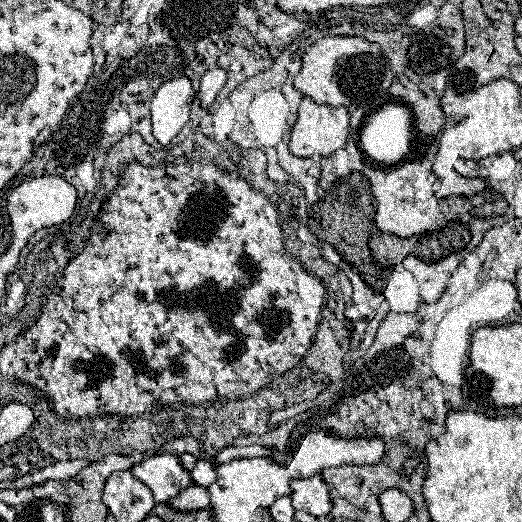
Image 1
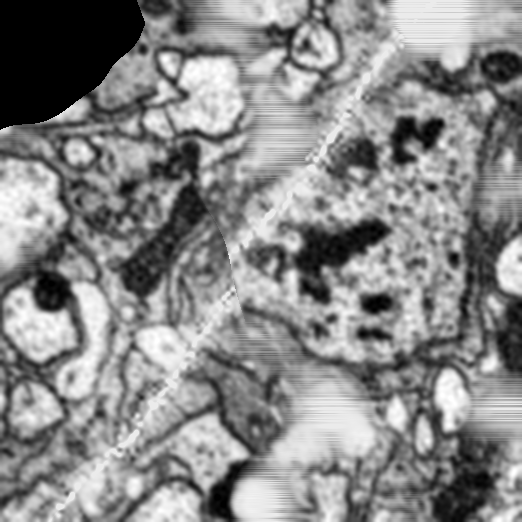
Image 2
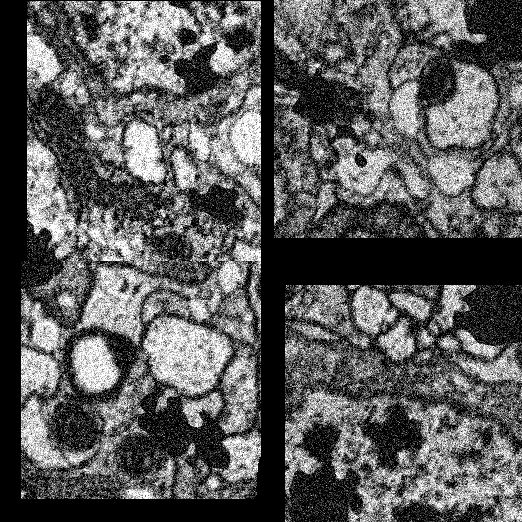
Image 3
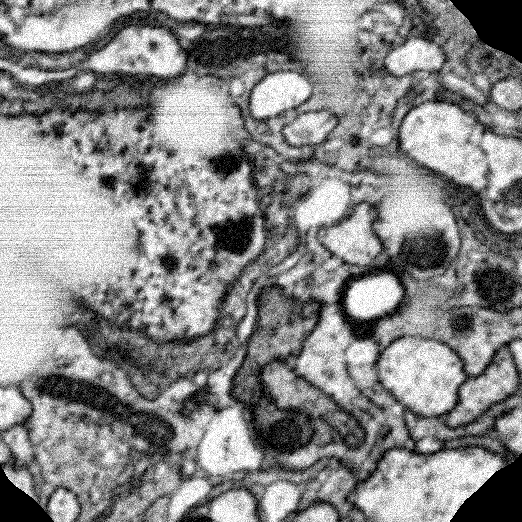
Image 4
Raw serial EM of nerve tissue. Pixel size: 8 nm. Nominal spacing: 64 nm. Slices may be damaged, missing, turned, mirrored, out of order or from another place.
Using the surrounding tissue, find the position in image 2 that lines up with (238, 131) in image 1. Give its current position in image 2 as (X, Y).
(380, 412)

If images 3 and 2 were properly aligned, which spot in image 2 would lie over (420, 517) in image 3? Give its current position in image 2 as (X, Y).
(362, 238)

